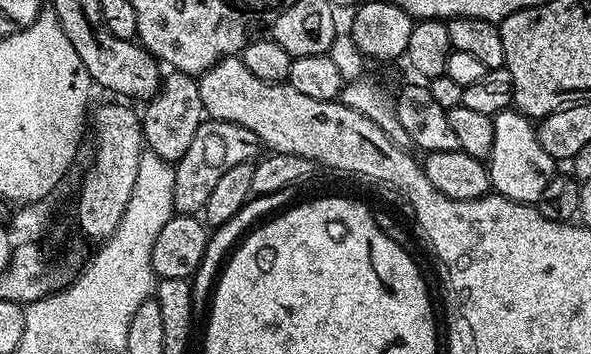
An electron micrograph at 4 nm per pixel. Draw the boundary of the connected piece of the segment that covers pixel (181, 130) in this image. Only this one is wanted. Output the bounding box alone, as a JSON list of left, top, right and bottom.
[141,71,205,164]

